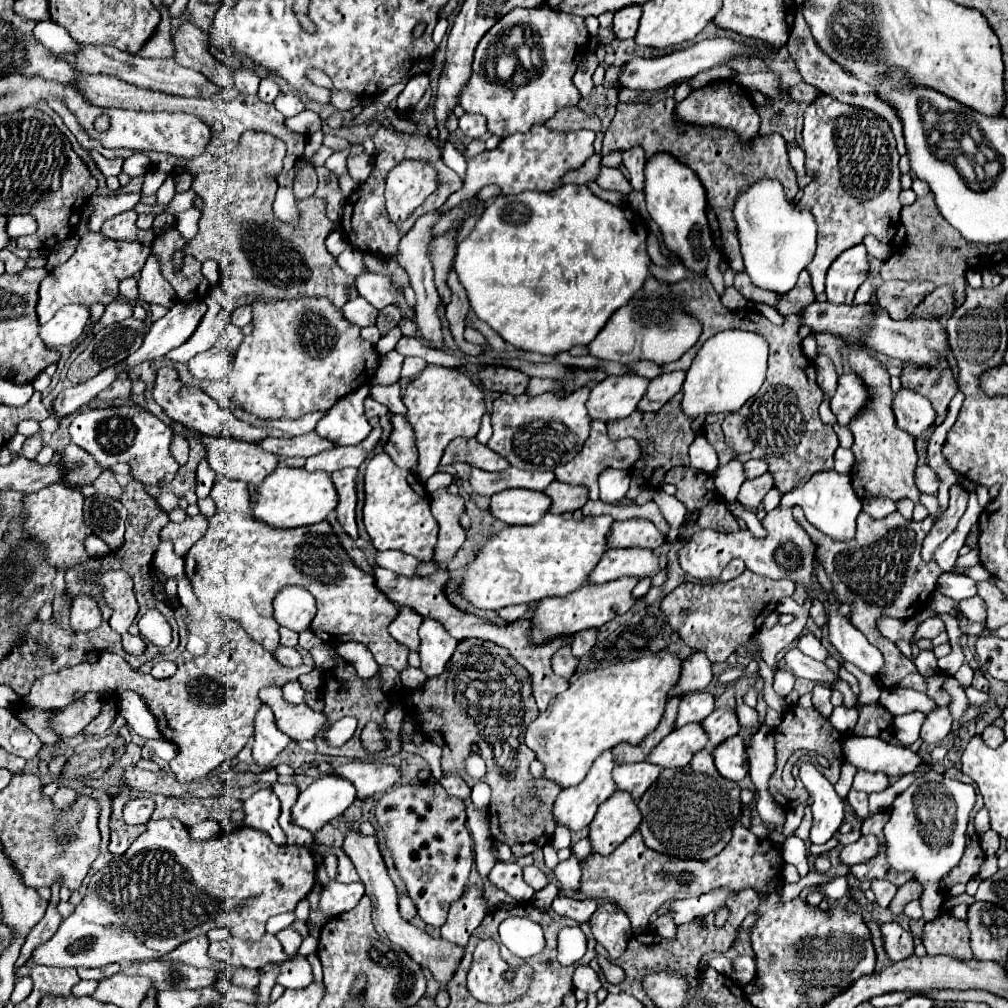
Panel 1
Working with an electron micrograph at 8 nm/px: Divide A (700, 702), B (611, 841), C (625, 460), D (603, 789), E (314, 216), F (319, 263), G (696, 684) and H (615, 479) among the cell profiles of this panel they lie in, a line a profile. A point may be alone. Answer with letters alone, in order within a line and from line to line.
A
B
C
D
E F
G
H

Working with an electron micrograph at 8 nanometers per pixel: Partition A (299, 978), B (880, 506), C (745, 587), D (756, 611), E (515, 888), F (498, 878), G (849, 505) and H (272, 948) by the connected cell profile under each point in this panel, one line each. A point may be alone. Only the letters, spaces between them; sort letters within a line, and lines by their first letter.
A
B
C D
E F
G
H

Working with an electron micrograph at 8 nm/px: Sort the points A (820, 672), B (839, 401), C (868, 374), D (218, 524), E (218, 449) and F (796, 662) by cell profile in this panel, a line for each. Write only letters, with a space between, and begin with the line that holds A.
A F
B
C
D
E

